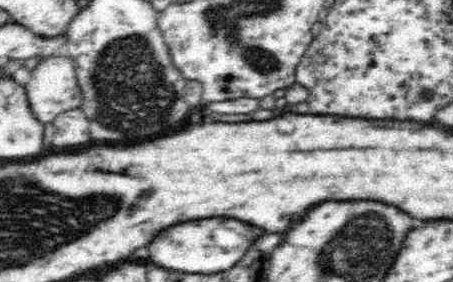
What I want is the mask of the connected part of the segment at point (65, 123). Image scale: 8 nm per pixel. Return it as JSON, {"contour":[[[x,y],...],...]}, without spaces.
{"contour":[[[81,108],[60,113],[53,119],[52,124],[55,126],[53,141],[51,141],[53,147],[73,149],[73,147],[89,145],[91,141],[89,119]]]}

